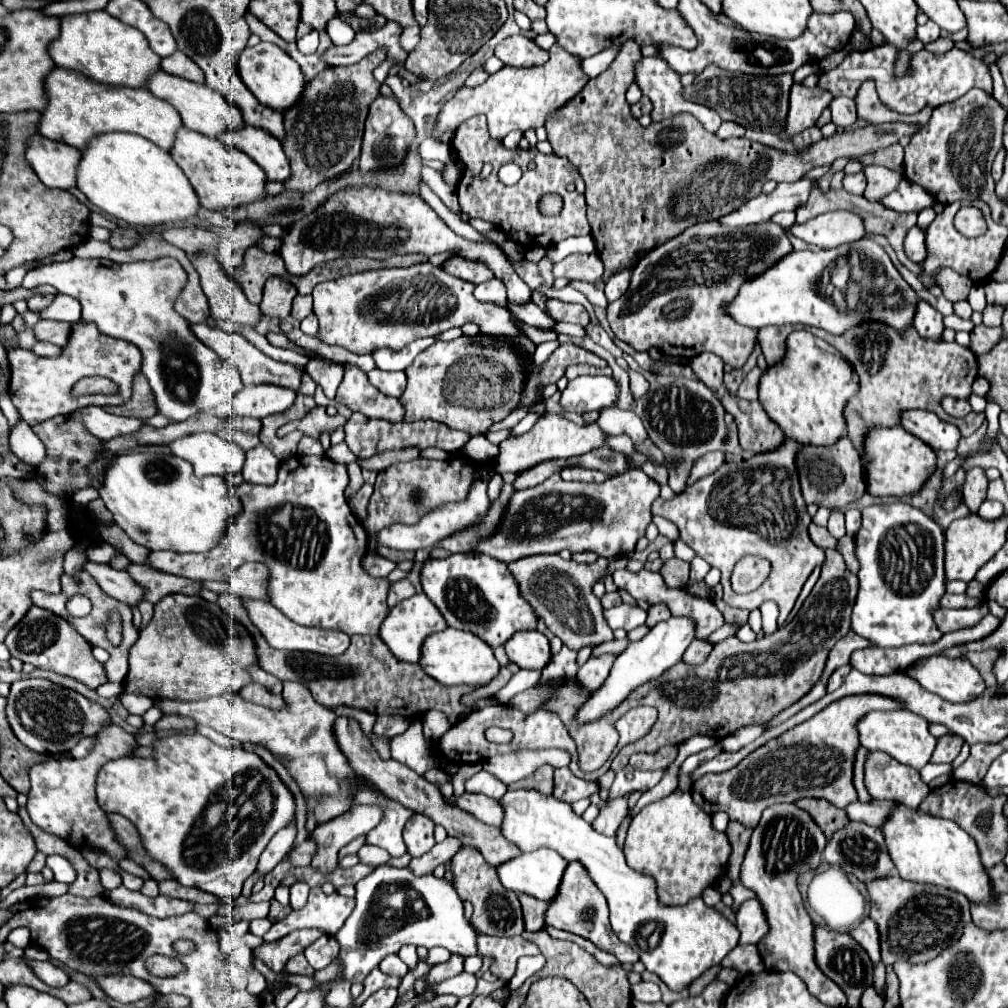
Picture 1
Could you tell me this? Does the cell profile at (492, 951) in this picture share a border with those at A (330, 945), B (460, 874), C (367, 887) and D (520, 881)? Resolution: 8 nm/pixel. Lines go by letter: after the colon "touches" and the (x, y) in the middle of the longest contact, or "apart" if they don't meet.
A: apart
B: touches (496, 935)
C: touches (476, 942)
D: apart

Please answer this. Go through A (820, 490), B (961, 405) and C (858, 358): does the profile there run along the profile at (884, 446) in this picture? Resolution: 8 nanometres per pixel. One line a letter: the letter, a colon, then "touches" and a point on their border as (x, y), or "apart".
A: touches (864, 472)
B: apart
C: touches (875, 428)

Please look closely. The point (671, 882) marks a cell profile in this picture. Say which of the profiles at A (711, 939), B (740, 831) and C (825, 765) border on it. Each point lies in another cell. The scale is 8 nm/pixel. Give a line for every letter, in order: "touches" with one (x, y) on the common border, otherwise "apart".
A: touches (654, 884)
B: touches (730, 852)
C: touches (699, 804)

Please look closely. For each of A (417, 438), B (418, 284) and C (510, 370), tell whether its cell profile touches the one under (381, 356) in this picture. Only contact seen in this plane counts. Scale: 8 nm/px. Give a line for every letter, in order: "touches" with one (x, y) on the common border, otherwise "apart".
A: apart
B: touches (403, 346)
C: touches (418, 354)

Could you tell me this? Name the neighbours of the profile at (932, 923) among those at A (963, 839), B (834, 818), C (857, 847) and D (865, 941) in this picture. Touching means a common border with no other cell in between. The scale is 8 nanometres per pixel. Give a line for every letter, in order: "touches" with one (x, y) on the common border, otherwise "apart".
A: touches (935, 885)
B: apart
C: touches (881, 878)
D: touches (878, 934)

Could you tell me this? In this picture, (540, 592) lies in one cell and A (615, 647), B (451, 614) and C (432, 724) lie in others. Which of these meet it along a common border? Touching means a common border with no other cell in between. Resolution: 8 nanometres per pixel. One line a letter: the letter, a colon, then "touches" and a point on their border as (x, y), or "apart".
A: touches (603, 642)
B: touches (522, 594)
C: apart

